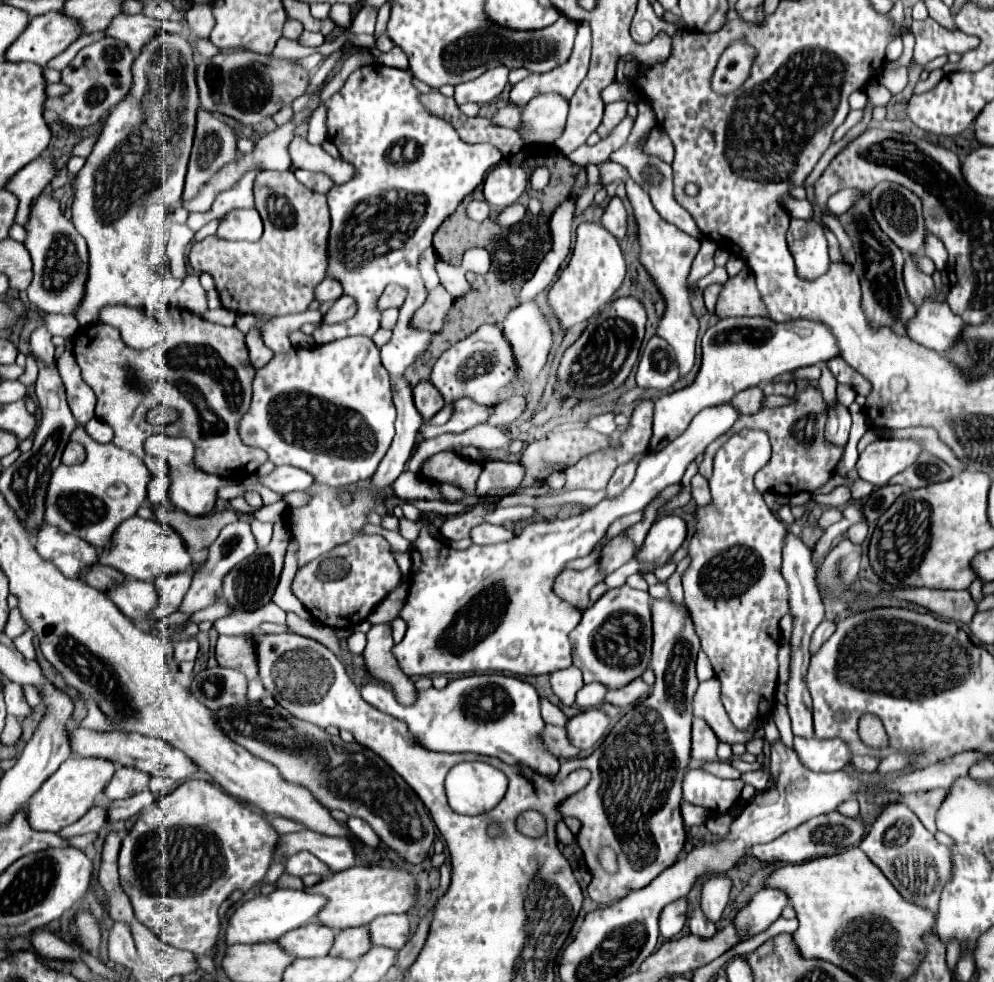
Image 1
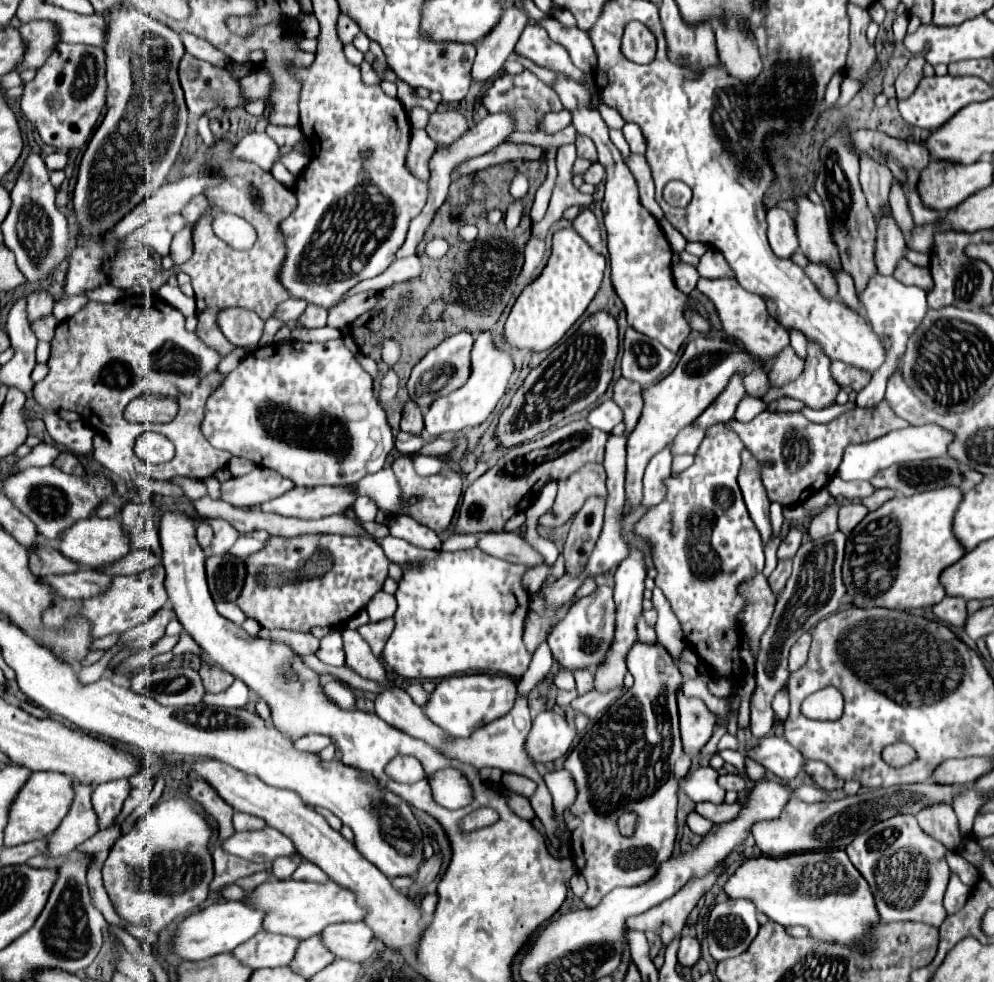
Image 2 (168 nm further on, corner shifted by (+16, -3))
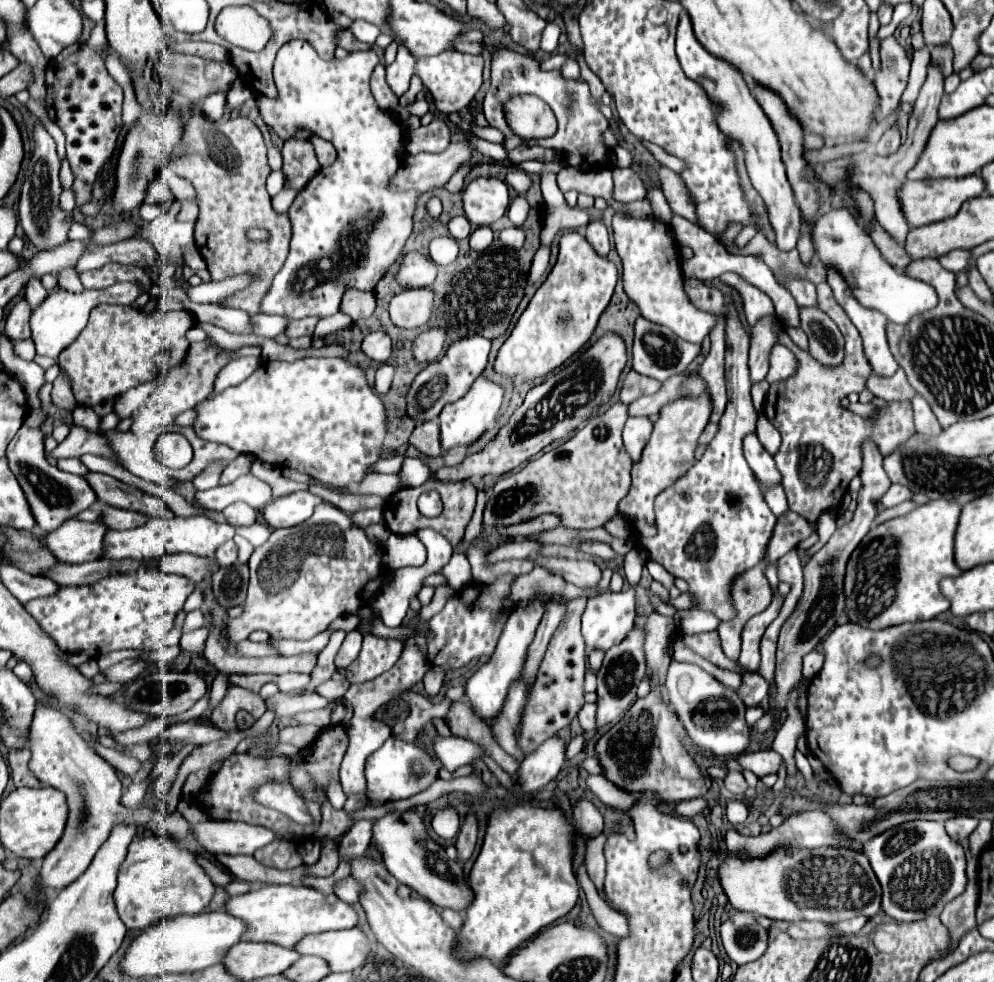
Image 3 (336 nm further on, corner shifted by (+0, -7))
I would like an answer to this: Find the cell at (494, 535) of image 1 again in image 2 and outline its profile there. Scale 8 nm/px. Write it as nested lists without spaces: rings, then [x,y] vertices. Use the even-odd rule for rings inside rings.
[[[516,532],[480,534],[478,548],[486,554],[492,554],[496,558],[502,558],[514,564],[524,564],[528,568],[544,564],[544,556],[534,548],[530,548]]]

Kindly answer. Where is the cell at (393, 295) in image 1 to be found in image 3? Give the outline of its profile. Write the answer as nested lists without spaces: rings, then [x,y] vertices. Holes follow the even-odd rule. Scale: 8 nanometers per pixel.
[[[350,290],[348,294],[344,294],[340,310],[344,314],[348,314],[354,322],[362,320],[362,318],[370,318],[374,314],[374,310],[376,310],[376,298],[370,292]]]

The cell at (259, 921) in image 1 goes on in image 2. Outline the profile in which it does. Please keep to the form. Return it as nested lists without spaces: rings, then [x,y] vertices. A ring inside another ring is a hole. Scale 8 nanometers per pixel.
[[[218,902],[212,906],[206,906],[204,910],[198,910],[190,916],[186,916],[174,932],[172,938],[172,952],[180,960],[206,960],[216,954],[232,952],[238,944],[252,938],[256,932],[262,930],[262,918],[264,914],[258,910],[248,908],[242,902]]]

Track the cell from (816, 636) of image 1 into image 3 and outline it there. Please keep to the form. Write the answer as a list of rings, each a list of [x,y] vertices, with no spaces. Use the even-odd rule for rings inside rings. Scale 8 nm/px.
[[[822,648],[806,654],[806,656],[804,656],[804,668],[802,668],[804,678],[806,678],[806,680],[814,678],[814,676],[820,672],[822,664],[824,664],[824,650],[822,650]]]

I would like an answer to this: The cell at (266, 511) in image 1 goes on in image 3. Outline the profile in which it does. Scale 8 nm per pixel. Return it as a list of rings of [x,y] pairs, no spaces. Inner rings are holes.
[[[298,490],[284,498],[272,500],[272,504],[264,508],[264,520],[272,528],[290,528],[290,526],[296,526],[308,520],[314,508],[322,502],[324,500],[320,496],[314,496],[308,490]]]

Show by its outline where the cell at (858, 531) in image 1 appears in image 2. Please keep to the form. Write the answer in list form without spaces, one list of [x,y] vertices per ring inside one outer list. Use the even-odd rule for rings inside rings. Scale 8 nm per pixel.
[[[832,502],[832,504],[828,504],[828,506],[810,522],[808,534],[810,534],[814,540],[818,540],[818,538],[822,538],[822,536],[832,534],[832,532],[838,530],[838,524],[836,524],[838,508],[840,508],[840,504]]]

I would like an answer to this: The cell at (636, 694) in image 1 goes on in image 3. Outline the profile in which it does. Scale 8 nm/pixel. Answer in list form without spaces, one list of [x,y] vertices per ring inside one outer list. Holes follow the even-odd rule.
[[[584,704],[578,712],[578,720],[586,732],[596,730],[596,704]]]

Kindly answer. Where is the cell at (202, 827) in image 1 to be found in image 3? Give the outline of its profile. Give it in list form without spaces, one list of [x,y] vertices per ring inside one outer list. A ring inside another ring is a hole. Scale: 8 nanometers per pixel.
[[[148,836],[130,844],[128,856],[118,870],[118,886],[114,890],[116,910],[126,928],[144,930],[164,918],[200,914],[214,898],[214,884],[198,862],[198,852],[182,848],[172,838]]]

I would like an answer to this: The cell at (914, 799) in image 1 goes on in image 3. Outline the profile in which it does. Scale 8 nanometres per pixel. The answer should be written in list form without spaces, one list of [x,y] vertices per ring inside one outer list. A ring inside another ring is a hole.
[[[956,816],[944,822],[946,824],[946,832],[952,840],[956,842],[966,842],[968,836],[976,830],[978,820],[976,818],[968,818],[968,816]]]

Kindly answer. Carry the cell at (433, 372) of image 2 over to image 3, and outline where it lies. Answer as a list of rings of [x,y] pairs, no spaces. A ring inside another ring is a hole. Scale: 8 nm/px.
[[[470,336],[470,338],[462,338],[462,340],[454,342],[442,360],[428,364],[414,378],[414,382],[408,390],[408,398],[406,398],[408,400],[408,414],[416,422],[436,420],[440,410],[444,408],[444,404],[450,404],[450,402],[456,402],[458,398],[462,398],[470,390],[474,380],[484,372],[484,368],[488,364],[490,348],[492,348],[492,342],[484,336]]]

